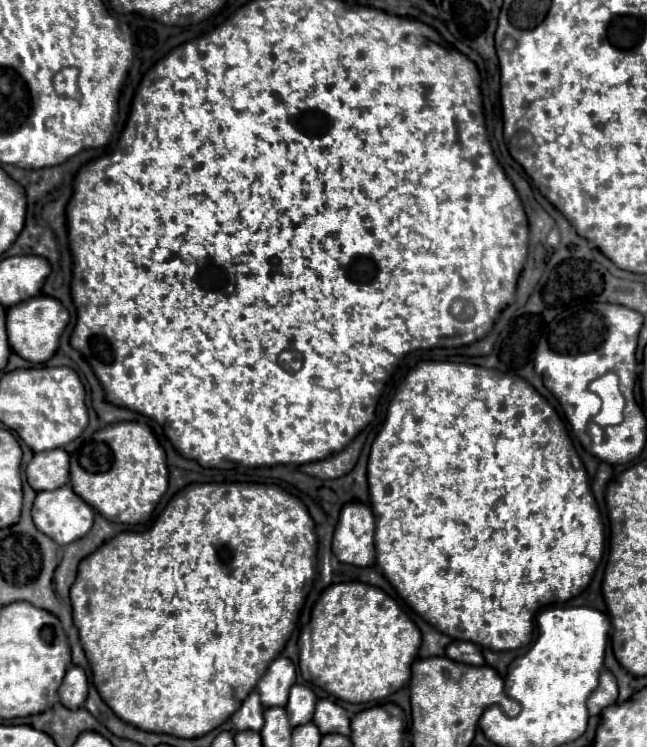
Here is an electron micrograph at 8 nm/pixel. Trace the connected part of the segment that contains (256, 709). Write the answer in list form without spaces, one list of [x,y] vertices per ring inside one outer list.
[[[252,691],[244,703],[240,705],[240,709],[232,715],[232,723],[238,731],[260,731],[264,725],[264,705],[260,701],[260,695],[256,691]]]

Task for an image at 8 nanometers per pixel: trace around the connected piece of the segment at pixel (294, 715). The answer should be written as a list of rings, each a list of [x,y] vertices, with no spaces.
[[[294,685],[290,699],[288,699],[288,719],[292,727],[304,725],[308,721],[312,721],[312,713],[314,713],[314,705],[316,705],[316,695],[310,687],[306,685]]]

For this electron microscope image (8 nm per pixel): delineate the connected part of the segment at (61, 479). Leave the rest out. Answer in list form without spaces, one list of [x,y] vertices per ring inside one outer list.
[[[52,449],[36,453],[26,467],[28,485],[34,491],[58,489],[68,483],[68,453],[64,449]]]

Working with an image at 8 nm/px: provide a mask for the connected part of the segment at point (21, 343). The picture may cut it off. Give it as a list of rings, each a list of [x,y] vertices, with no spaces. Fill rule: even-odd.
[[[38,295],[32,297],[20,305],[14,305],[8,309],[6,315],[6,331],[8,331],[8,343],[22,359],[30,363],[46,363],[58,349],[60,335],[68,323],[68,311],[66,307],[52,297]]]

